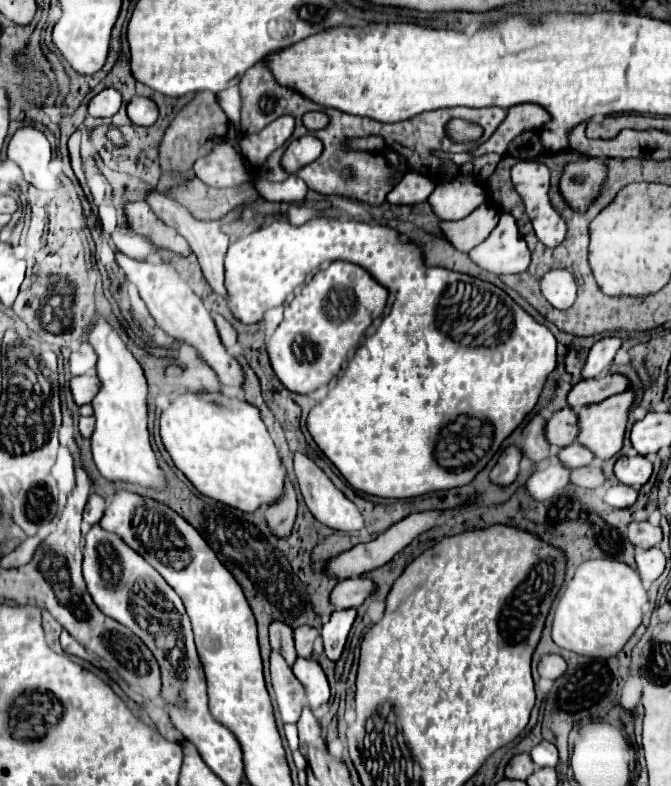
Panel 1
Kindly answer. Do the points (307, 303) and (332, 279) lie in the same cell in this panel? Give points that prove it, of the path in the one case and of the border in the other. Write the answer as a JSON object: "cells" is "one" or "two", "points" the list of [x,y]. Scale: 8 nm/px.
{"cells":"one","points":[[322,294]]}

